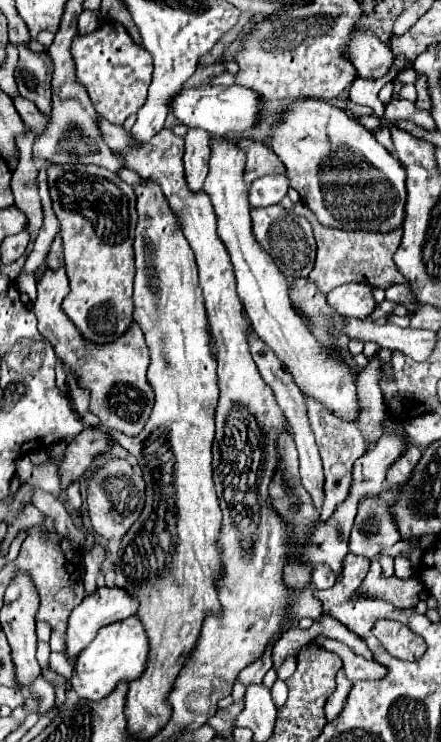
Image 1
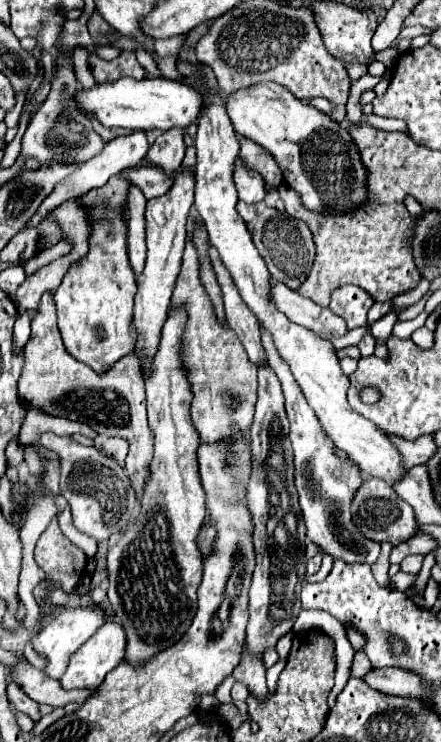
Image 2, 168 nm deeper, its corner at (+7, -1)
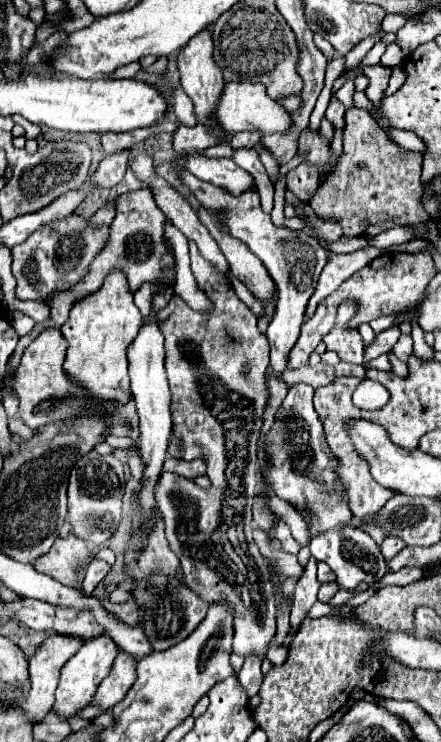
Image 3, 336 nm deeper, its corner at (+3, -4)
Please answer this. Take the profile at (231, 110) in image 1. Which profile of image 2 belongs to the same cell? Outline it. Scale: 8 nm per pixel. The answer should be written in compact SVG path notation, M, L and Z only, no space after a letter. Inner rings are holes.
M122 77L108 85L96 85L90 91L78 89L76 101L84 113L94 113L104 127L126 127L142 131L168 131L172 127L186 129L196 123L204 111L204 95L198 89L164 77L146 77L142 81Z

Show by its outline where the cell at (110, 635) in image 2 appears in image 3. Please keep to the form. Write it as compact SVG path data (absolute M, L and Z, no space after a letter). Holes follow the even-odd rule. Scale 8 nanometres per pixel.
M106 634L84 642L82 648L64 664L64 668L60 672L60 682L56 688L56 702L52 706L52 712L58 714L62 720L70 720L70 718L78 716L80 710L90 706L90 698L94 696L98 684L108 676L116 654L118 654L118 646Z

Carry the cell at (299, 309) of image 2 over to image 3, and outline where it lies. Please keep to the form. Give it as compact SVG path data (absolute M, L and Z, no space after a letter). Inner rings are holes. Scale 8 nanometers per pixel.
M206 208L198 210L198 218L208 228L212 238L218 242L218 246L220 246L220 250L222 250L222 254L224 254L230 270L232 270L232 274L240 276L240 280L244 280L246 288L258 300L262 300L262 302L268 300L268 298L276 300L276 284L268 276L268 270L264 268L260 258L256 258L248 250L248 246L244 246L240 240L236 240L228 232L224 232L222 226L214 222L214 218L210 216L210 212Z

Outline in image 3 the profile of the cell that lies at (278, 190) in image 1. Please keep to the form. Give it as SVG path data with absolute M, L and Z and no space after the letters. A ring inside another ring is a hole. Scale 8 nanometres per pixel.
M188 152L184 154L184 158L186 158L184 168L190 174L198 176L204 182L226 188L232 194L250 190L254 184L252 176L244 172L240 166L236 166L232 158L206 158L202 152Z

